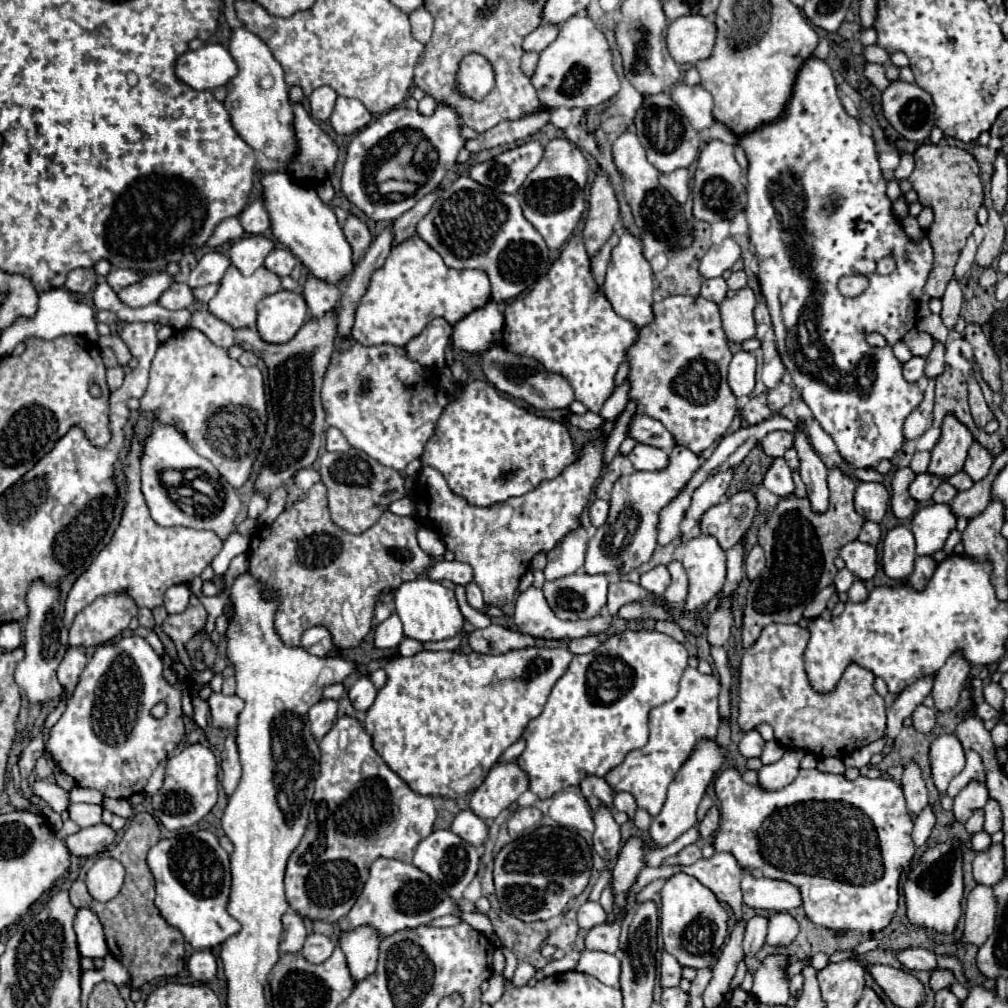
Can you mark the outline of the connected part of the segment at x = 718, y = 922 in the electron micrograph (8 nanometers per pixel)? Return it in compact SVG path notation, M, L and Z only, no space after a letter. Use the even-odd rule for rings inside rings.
M675 874L661 890L661 934L665 950L675 956L681 966L699 970L717 962L727 936L727 918L727 912L721 908L713 892L693 876Z

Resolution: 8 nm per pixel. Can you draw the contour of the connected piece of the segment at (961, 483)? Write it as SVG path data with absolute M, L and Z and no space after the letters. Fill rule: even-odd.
M957 472L957 474L953 474L953 476L949 476L947 478L947 482L949 484L953 484L957 490L967 490L967 488L971 488L973 486L973 480L971 480L971 476L967 474L967 472Z

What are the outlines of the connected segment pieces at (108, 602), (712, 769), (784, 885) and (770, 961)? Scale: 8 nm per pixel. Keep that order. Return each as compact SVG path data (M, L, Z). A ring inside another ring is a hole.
M125 592L99 596L75 616L69 628L69 646L105 644L123 632L135 614L137 604Z
M699 740L697 742L697 748L693 748L689 760L685 760L685 764L679 768L673 784L669 786L663 810L659 812L657 818L651 820L649 834L655 844L667 846L675 838L679 838L683 832L687 832L689 828L693 828L697 824L697 806L699 806L709 782L721 770L721 764L725 762L725 758L727 758L727 748L719 746L717 740Z
M743 872L741 890L743 902L751 908L777 912L803 906L801 892L785 880L767 880L767 878L755 880L749 872Z
M767 954L755 972L751 994L763 1004L787 1004L789 978L787 968L791 958L787 954Z

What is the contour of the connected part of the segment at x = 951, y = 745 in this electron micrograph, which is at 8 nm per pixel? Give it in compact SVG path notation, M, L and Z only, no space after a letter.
M943 734L931 744L929 756L935 786L941 794L945 794L949 780L955 778L965 766L965 750L955 734Z

